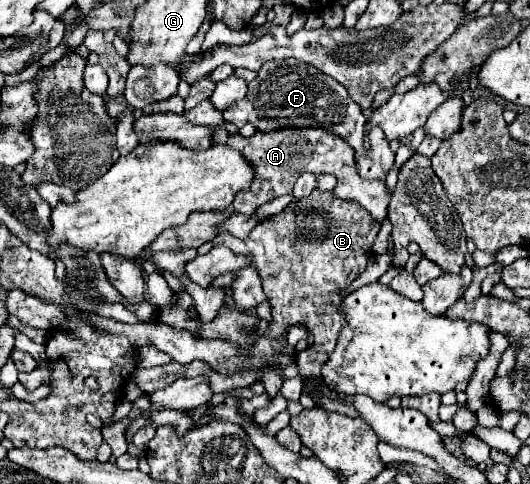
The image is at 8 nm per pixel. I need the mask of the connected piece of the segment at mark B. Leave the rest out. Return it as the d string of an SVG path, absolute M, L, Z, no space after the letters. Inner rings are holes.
M312 190L308 198L290 204L282 214L258 224L246 238L222 232L214 240L214 246L226 246L236 254L254 258L254 266L262 276L264 294L272 306L272 320L264 336L270 338L278 354L296 360L305 380L310 376L320 378L322 364L336 346L338 332L344 326L344 316L338 312L342 302L340 290L364 272L378 230L380 224L356 202L340 200L330 192ZM294 324L308 326L314 338L314 346L300 354L292 346L280 344L280 338Z

